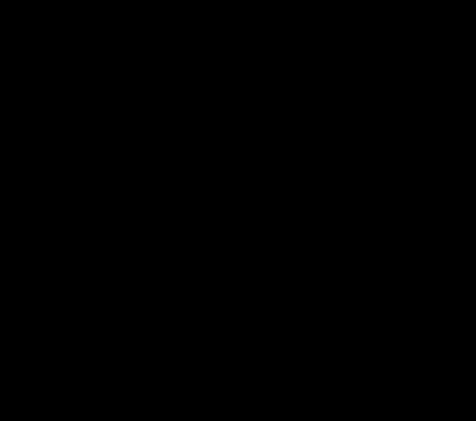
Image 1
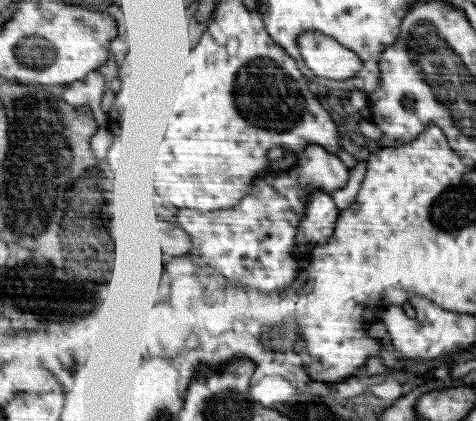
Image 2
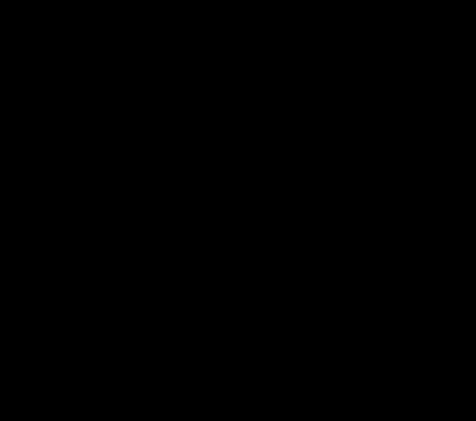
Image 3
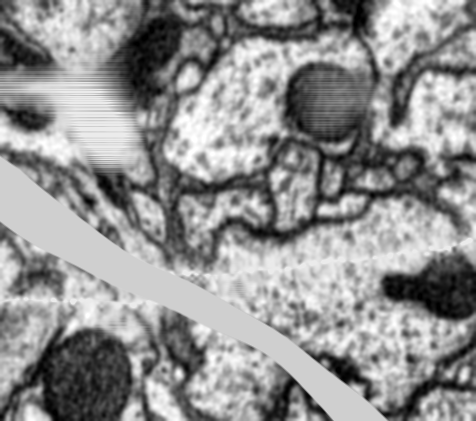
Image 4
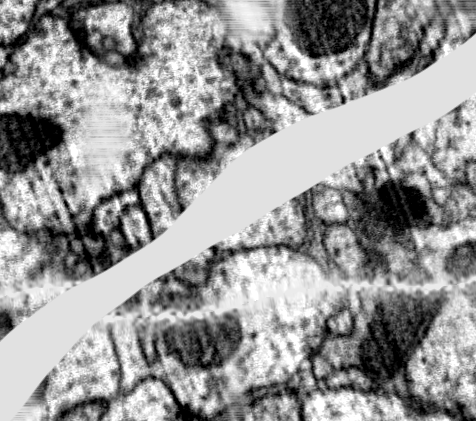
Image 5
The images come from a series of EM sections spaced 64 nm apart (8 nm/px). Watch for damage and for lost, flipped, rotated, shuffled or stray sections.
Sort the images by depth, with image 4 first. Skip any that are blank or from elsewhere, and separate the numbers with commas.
4, 5, 2

